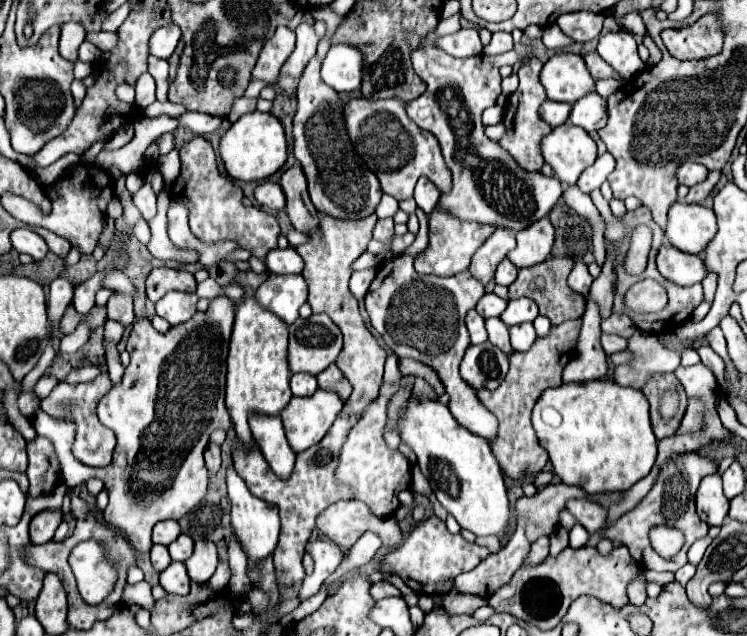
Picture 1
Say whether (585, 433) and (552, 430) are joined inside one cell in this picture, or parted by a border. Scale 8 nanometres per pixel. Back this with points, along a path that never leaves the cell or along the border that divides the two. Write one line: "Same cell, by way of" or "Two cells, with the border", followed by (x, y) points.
Same cell, by way of (568, 430)

